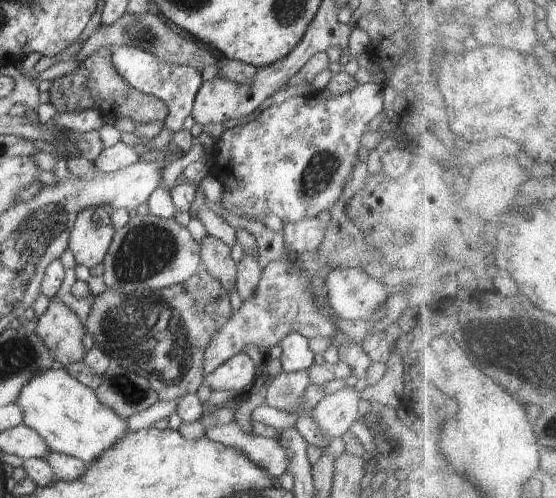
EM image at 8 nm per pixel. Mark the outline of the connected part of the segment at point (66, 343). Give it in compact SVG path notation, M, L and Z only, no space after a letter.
M55 297L47 311L37 318L37 325L32 330L37 337L41 337L43 345L63 368L85 357L87 350L83 345L83 335L86 332L84 320L77 317L66 305Z

